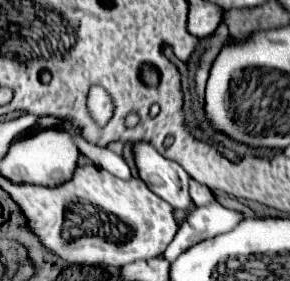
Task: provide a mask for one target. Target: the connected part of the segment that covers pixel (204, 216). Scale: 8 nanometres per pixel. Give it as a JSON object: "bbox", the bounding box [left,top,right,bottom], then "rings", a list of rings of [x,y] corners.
{"bbox":[163,200,227,262],"rings":[[[213,200],[207,206],[195,208],[183,222],[181,228],[173,240],[173,244],[167,246],[167,250],[163,252],[163,258],[173,262],[181,252],[185,252],[187,248],[213,238],[217,234],[227,232],[225,228],[225,208]]]}

